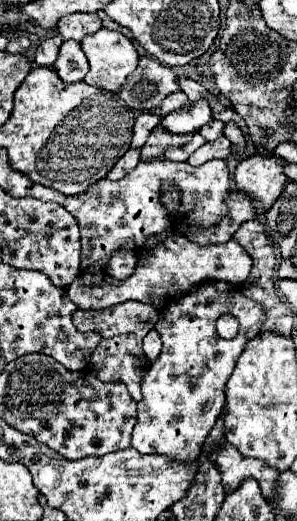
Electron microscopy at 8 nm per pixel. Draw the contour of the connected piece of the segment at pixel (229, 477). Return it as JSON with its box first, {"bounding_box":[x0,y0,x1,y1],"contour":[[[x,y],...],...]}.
{"bounding_box":[210,443,280,499],"contour":[[[226,443],[224,447],[218,447],[210,459],[222,471],[222,483],[226,487],[226,493],[236,489],[246,477],[254,477],[260,483],[262,495],[270,499],[274,485],[276,485],[276,479],[280,475],[280,473],[276,473],[276,469],[268,467],[260,459],[242,457],[230,443]]]}

